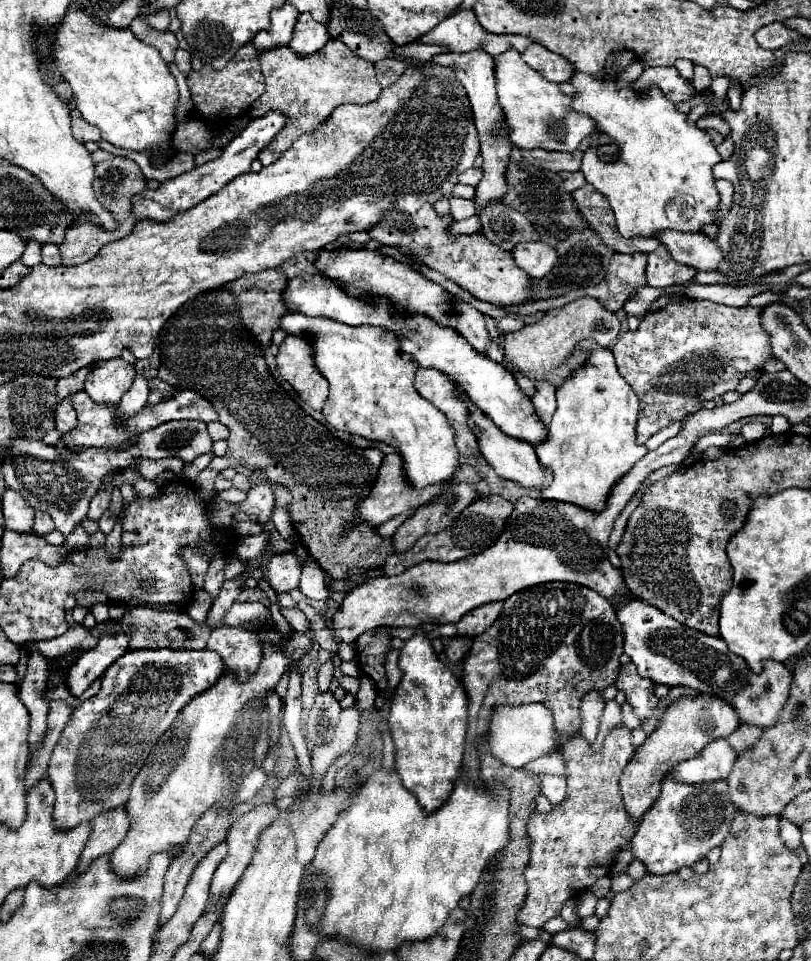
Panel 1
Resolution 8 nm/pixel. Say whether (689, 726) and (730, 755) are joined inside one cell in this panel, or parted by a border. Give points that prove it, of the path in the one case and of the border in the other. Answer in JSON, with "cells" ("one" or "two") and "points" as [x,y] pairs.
{"cells":"two","points":[[665,778],[666,772],[669,772],[676,764],[678,764],[678,762],[697,756],[710,742],[712,742],[712,740],[726,739]]}

